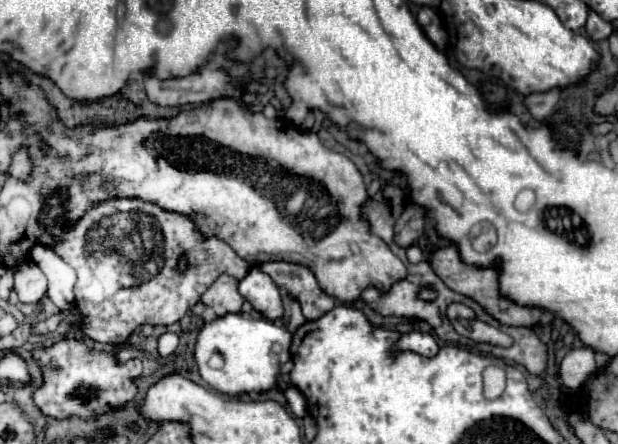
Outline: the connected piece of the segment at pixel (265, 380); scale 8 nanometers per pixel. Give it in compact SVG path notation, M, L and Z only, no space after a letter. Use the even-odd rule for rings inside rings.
M228 313L210 323L204 323L196 337L194 359L202 379L226 395L240 395L250 391L268 391L280 367L290 359L290 331L266 321L266 319L246 319L240 313ZM220 353L222 367L212 367L210 359Z

